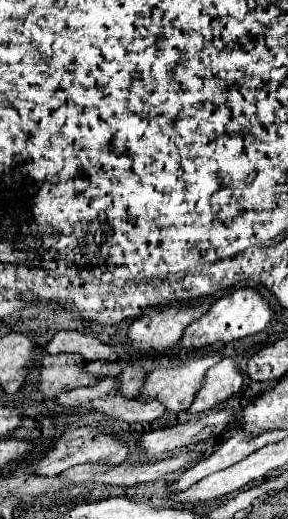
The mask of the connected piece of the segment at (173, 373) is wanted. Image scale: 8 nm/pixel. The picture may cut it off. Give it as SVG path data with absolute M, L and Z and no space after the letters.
M212 352L208 356L196 356L196 358L190 358L186 362L174 358L174 356L162 356L158 358L158 368L152 370L146 378L146 384L142 388L142 394L138 396L140 400L142 398L158 398L166 410L170 412L180 412L180 410L188 410L190 404L194 402L194 392L200 390L202 386L202 378L206 376L206 370L214 364L218 364L222 360L222 352Z

